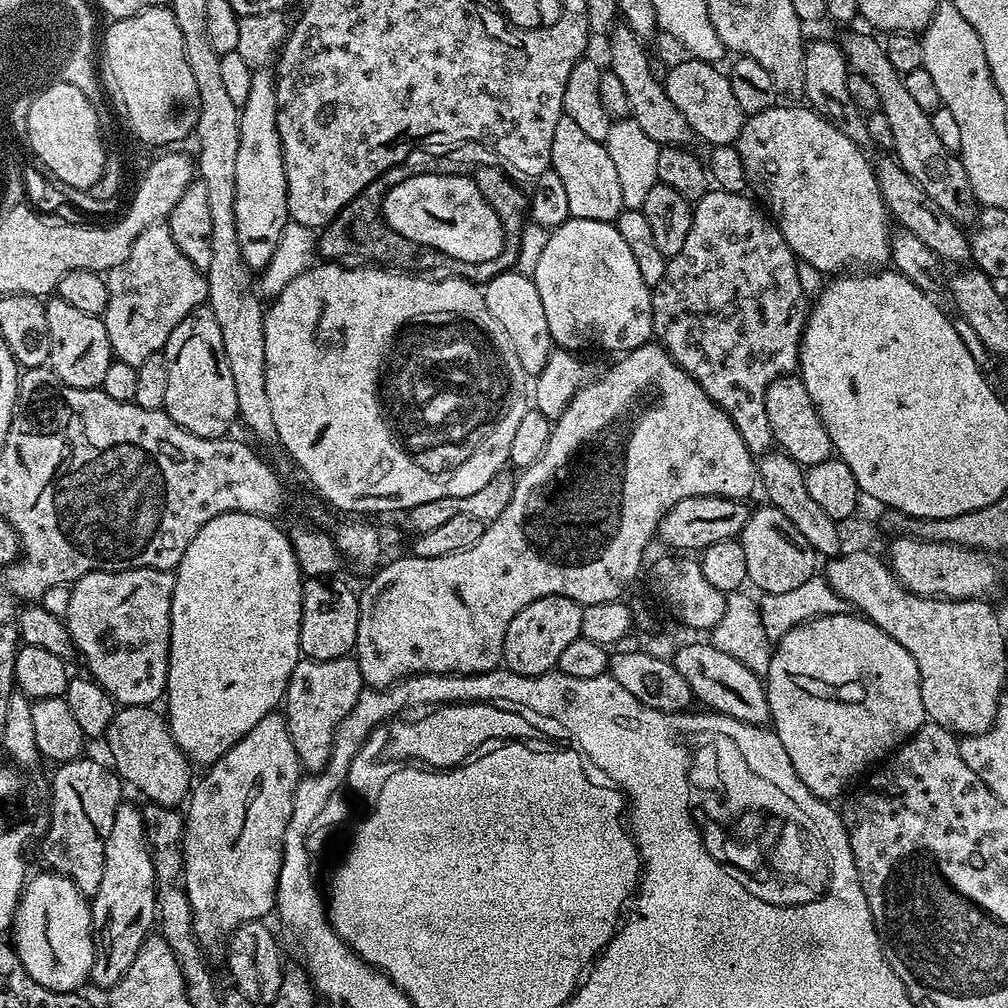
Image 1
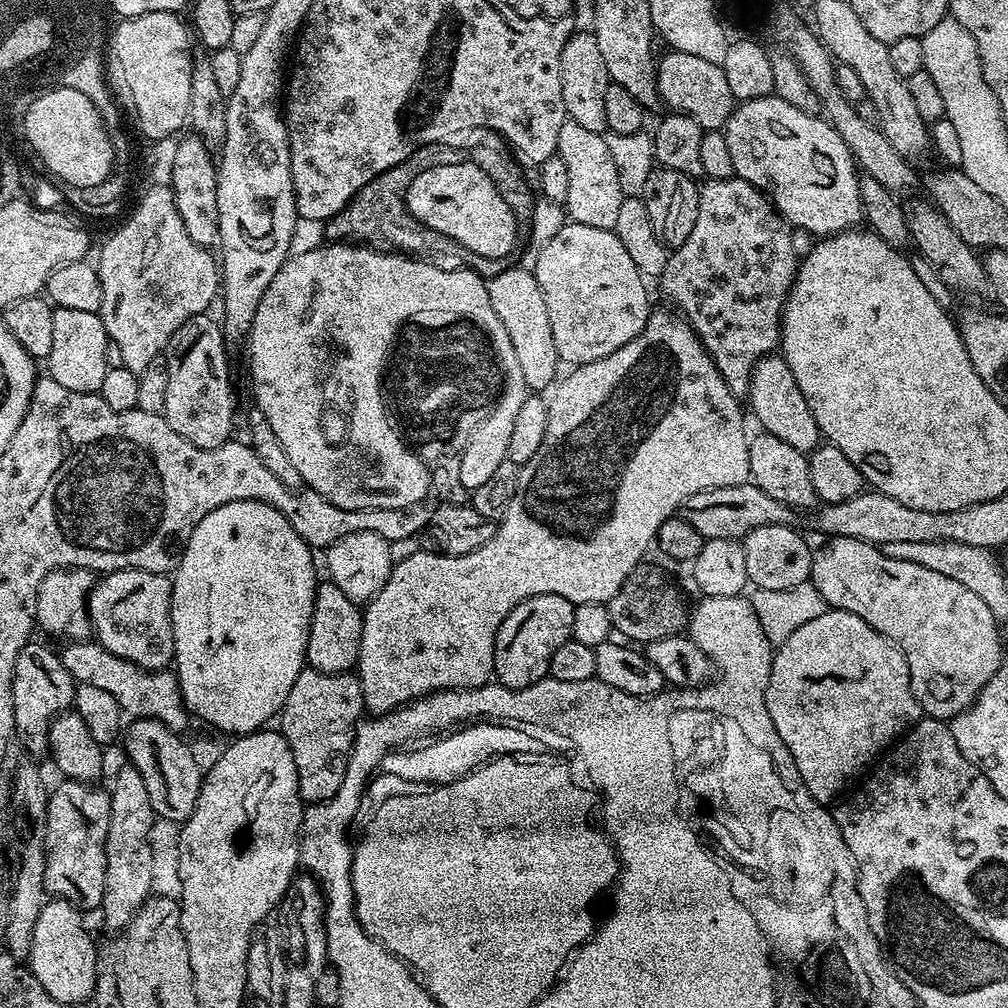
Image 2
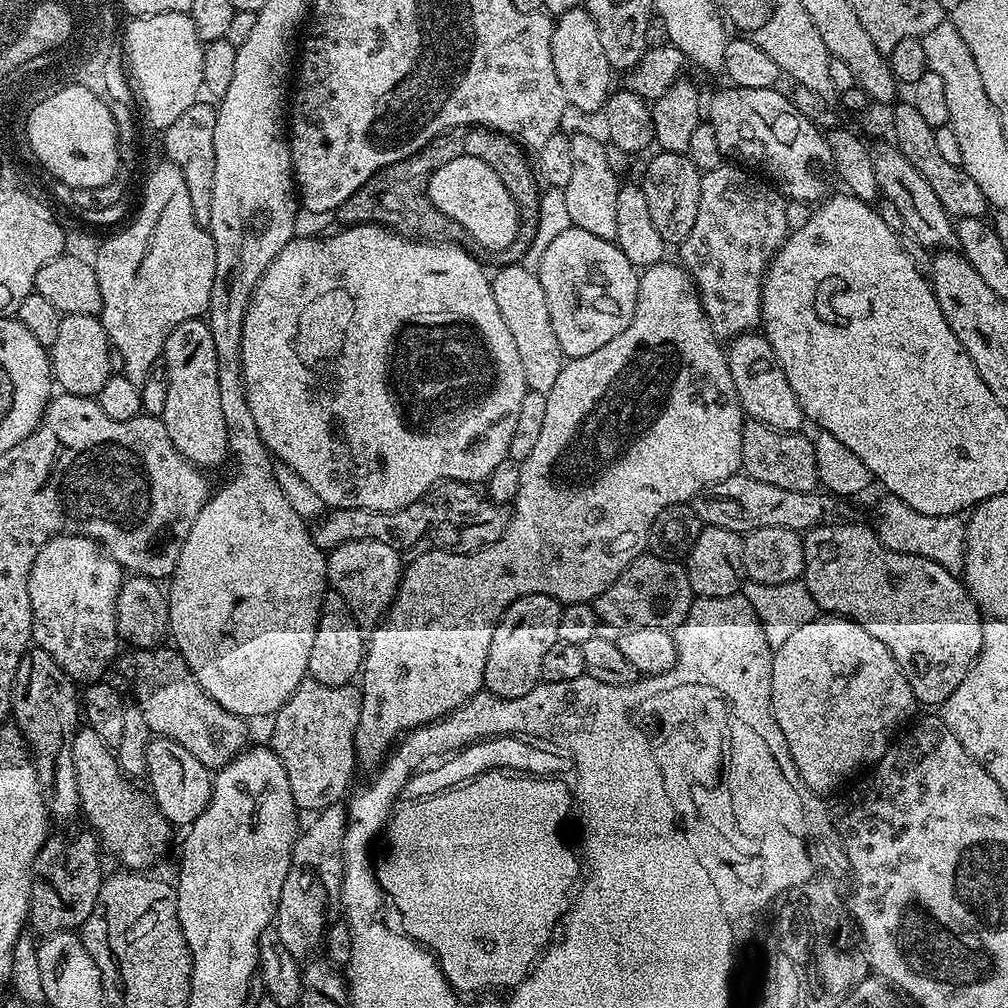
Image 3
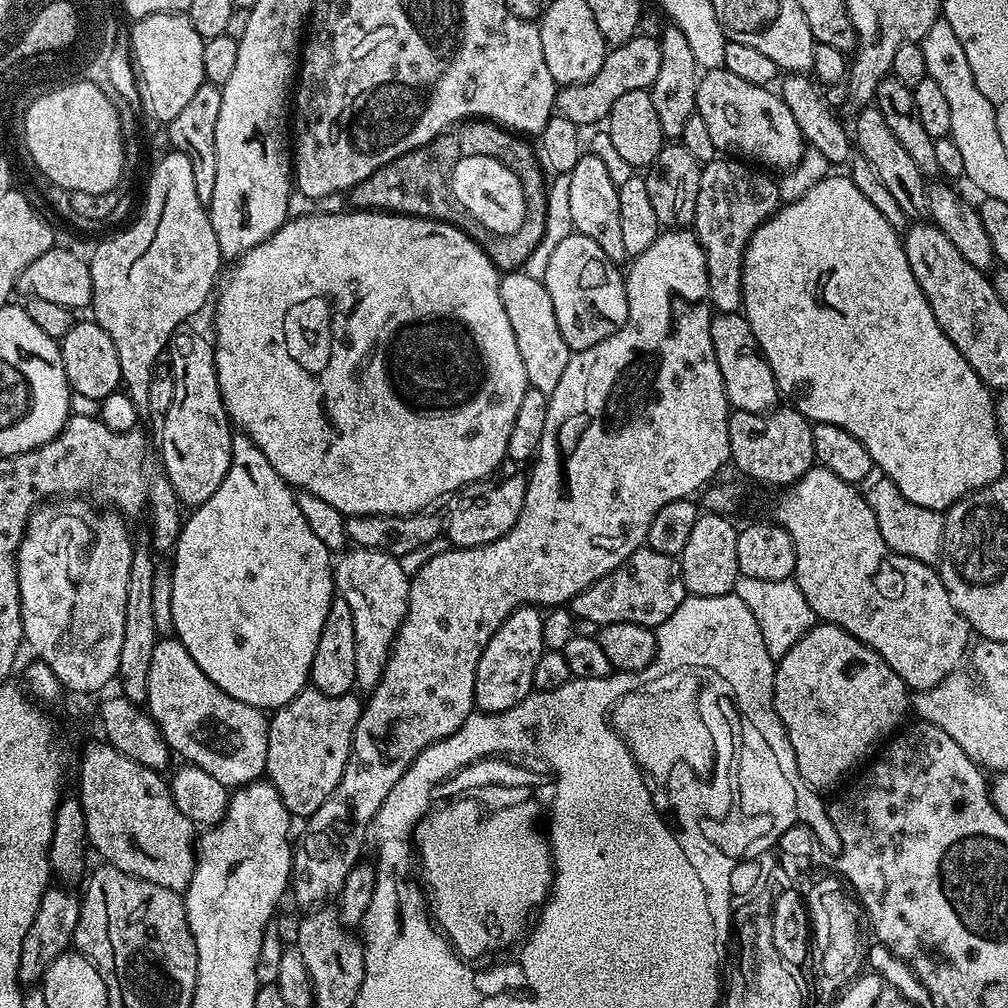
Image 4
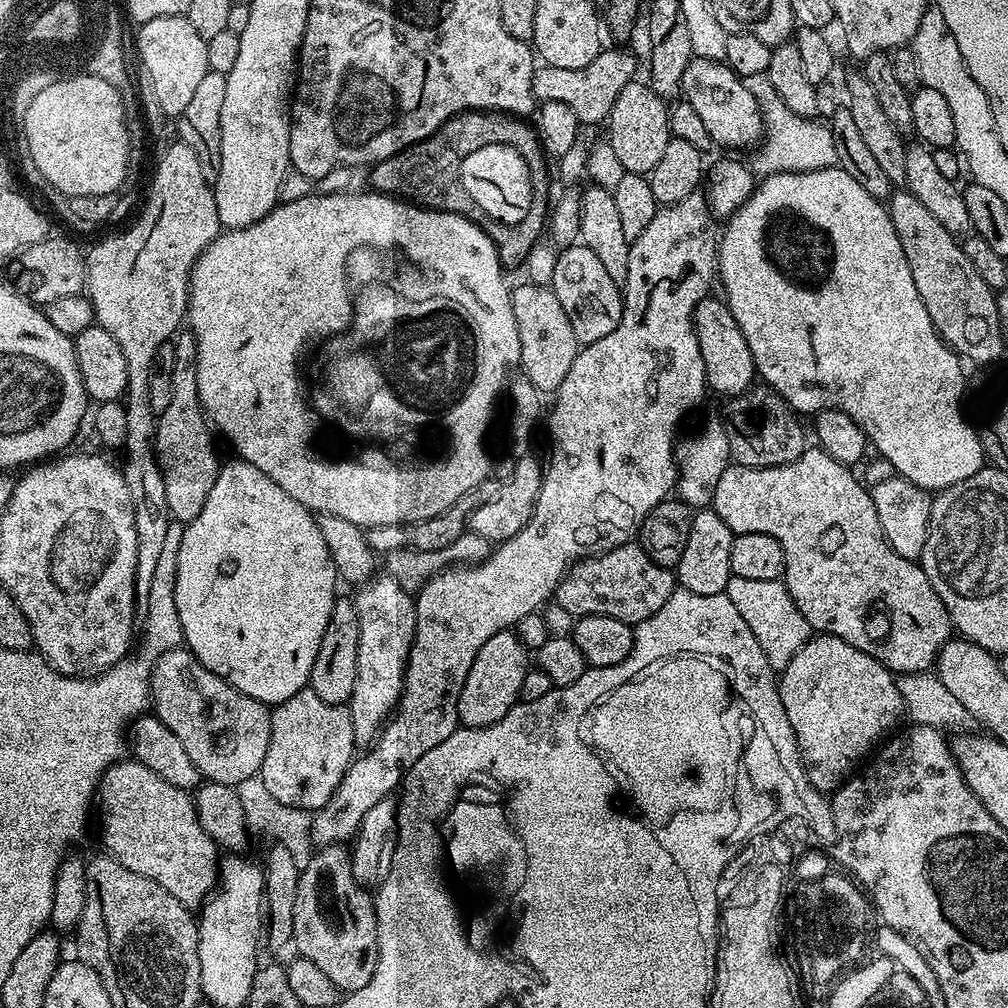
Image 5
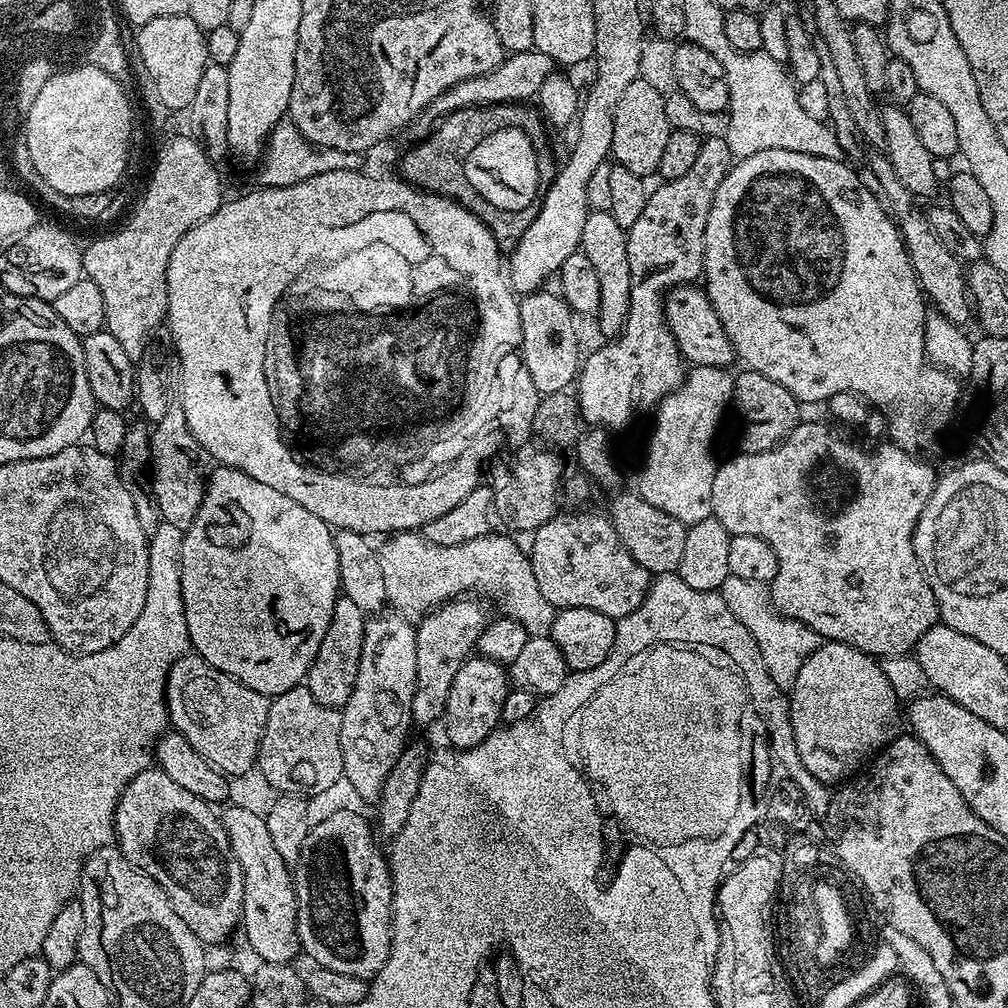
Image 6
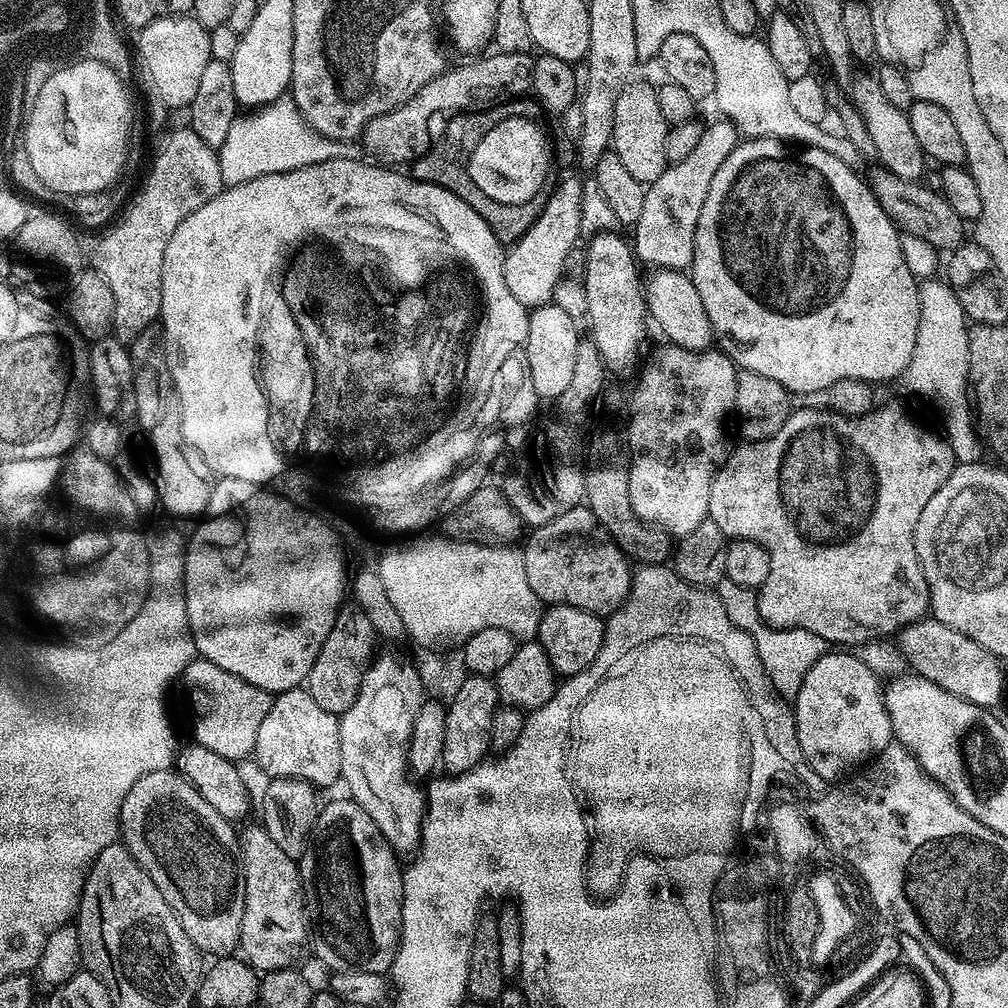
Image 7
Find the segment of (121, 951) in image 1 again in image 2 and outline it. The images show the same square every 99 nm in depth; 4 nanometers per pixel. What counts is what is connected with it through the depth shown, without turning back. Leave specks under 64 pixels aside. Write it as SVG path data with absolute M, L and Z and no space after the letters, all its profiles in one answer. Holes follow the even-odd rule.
M131 766L116 772L116 781L110 787L110 826L106 834L106 882L104 883L104 924L123 930L132 921L134 913L149 899L152 888L152 820L154 813L146 784L139 771Z

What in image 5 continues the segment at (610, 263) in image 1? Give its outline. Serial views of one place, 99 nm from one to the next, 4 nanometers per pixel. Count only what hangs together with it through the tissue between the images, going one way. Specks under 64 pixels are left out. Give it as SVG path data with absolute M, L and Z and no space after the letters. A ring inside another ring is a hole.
M582 242L565 247L557 255L550 287L558 302L562 302L562 310L566 310L566 318L570 318L574 338L581 345L593 344L598 342L598 338L606 338L606 334L616 329L624 313L621 285L610 278L598 254L594 254L594 250Z

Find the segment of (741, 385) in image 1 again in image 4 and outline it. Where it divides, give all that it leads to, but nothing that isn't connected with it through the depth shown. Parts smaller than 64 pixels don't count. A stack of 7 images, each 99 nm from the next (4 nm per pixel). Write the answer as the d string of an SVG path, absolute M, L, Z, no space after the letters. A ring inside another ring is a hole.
M717 158L701 167L694 231L706 254L708 295L716 312L741 311L744 252L758 226L781 207L779 183L767 174L740 158Z

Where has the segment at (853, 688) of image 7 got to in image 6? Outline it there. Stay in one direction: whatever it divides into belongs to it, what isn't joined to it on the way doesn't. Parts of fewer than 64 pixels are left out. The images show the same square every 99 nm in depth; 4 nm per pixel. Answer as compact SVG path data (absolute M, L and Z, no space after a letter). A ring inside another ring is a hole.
M837 640L821 643L820 648L806 658L802 670L798 670L798 678L787 701L792 737L800 759L799 767L811 779L813 776L813 781L821 784L836 786L847 781L861 765L871 761L902 732L902 704L894 694L894 686L886 682L880 660Z

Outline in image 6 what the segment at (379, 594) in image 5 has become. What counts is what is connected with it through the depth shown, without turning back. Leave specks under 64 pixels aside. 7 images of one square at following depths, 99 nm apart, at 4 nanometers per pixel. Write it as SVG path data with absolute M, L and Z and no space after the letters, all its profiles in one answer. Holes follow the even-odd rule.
M376 614L365 623L362 638L362 658L354 690L340 712L340 737L342 738L343 779L364 800L379 801L384 779L390 774L396 759L403 754L410 740L408 727L413 727L412 703L416 693L416 629L413 621L399 614Z

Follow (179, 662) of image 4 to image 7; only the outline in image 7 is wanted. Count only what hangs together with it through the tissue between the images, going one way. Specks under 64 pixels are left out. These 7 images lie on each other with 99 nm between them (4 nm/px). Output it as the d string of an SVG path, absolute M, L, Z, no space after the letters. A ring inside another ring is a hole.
M203 658L192 660L186 666L182 677L184 692L188 695L188 708L192 711L192 732L195 743L222 754L230 761L253 755L258 726L270 710L273 693L262 690L234 674L214 666L214 662Z

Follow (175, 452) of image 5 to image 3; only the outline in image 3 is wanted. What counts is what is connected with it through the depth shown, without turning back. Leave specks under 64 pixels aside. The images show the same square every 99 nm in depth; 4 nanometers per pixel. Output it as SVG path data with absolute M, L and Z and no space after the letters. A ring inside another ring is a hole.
M200 318L182 322L182 326L178 326L170 338L166 338L162 360L168 365L166 410L162 419L170 442L174 442L178 451L197 468L209 470L218 467L224 459L229 459L230 453L226 438L226 418L222 415L222 402L218 398L218 354L214 354L214 337L207 323Z

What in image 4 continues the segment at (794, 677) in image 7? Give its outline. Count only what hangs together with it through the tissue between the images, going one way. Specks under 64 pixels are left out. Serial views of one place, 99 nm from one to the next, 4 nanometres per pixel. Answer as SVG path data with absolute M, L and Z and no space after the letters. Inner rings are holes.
M740 575L734 591L738 598L742 598L742 602L746 602L750 614L754 614L754 622L758 622L758 630L762 630L762 642L766 642L766 651L777 662L783 658L786 650L790 650L790 646L794 646L794 642L798 642L798 638L805 636L818 623L814 610L810 610L810 602L806 602L806 594L802 594L795 579L762 582L762 578Z

